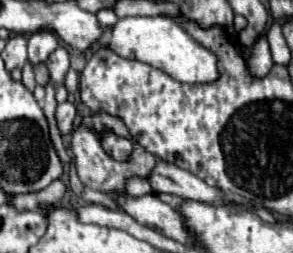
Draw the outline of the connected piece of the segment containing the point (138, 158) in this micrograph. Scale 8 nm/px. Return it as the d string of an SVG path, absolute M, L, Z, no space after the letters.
M92 113L92 115L86 115L82 119L82 125L72 133L72 153L74 153L74 165L76 165L76 171L78 171L78 177L80 181L90 187L90 189L96 189L96 191L102 191L102 193L112 193L112 191L122 191L124 185L126 185L126 179L130 175L140 175L140 177L148 177L148 173L152 171L152 167L156 165L156 157L150 155L148 151L144 151L140 145L134 145L134 153L132 153L132 159L130 161L114 161L102 147L100 147L100 137L96 137L92 133L92 129L98 129L98 131L104 131L104 129L112 129L116 135L120 137L130 137L128 135L128 129L124 127L124 121L122 119L116 119L116 117L110 117L108 113Z

